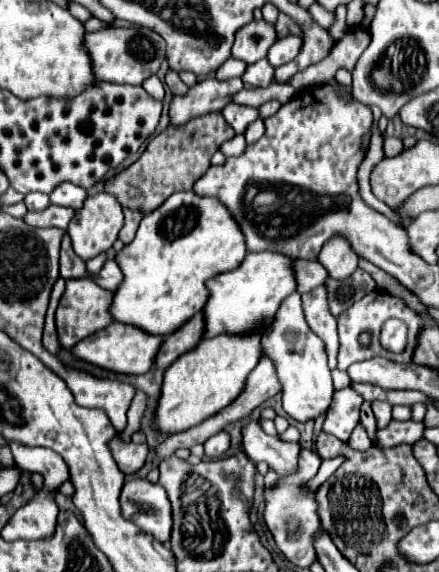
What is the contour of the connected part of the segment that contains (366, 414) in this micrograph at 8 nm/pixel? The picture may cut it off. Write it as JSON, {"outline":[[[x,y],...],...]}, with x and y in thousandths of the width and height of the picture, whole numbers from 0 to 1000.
{"outline":[[[829,703],[829,706],[825,706],[825,713],[820,713],[820,738],[829,741],[829,748],[838,752],[838,762],[843,762],[843,766],[847,766],[847,773],[852,773],[856,738],[852,738],[852,724],[847,724],[847,717],[843,717],[843,706],[838,706],[838,703]]]}

